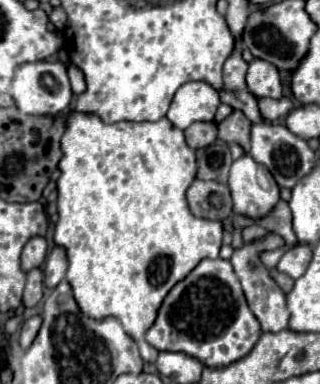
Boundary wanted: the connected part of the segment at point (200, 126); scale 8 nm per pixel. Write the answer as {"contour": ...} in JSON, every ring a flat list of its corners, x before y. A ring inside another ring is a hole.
{"contour":[[197,122,197,124,191,124,187,130,185,130,185,136,187,136,187,142,191,148,201,148,201,146,209,146,215,142,215,124,213,122]]}

